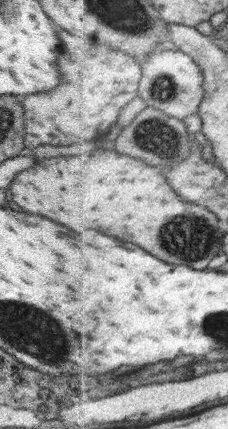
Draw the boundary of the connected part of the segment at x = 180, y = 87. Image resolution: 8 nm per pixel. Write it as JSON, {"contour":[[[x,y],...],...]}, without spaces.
{"contour":[[[157,50],[143,62],[144,75],[140,96],[151,107],[164,110],[169,116],[185,120],[187,116],[200,112],[206,88],[205,77],[197,60],[180,50]]]}

